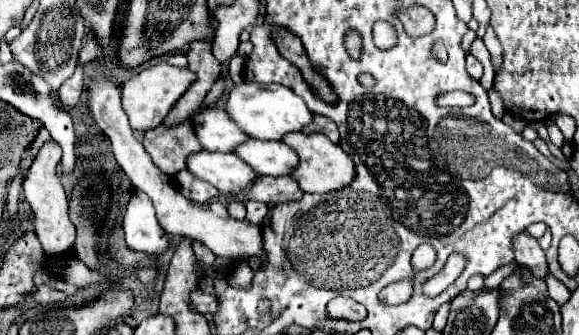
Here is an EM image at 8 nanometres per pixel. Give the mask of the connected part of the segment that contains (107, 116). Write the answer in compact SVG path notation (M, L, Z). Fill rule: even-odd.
M98 65L98 71L100 71L100 77L94 77L94 81L90 85L90 99L88 99L92 117L94 117L96 125L108 135L112 149L114 149L114 157L116 157L118 165L122 167L122 171L126 173L126 177L134 177L134 187L142 189L152 199L156 217L158 217L158 223L162 225L162 229L174 237L198 239L216 257L224 257L224 259L232 259L232 261L236 261L238 257L254 257L254 255L262 253L262 237L260 237L258 225L252 225L246 219L242 219L242 221L232 219L226 211L226 205L220 201L208 201L208 203L196 205L196 203L188 201L186 197L182 197L172 187L172 179L152 163L144 145L136 139L136 135L128 123L128 117L122 109L120 89L114 87L114 83L104 75L106 69L102 65ZM188 203L190 203L190 207L188 207Z

